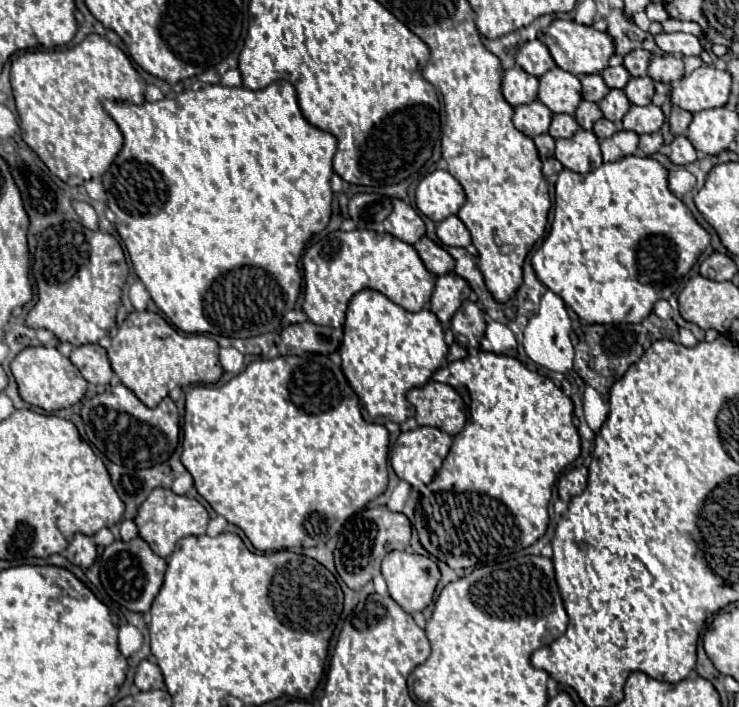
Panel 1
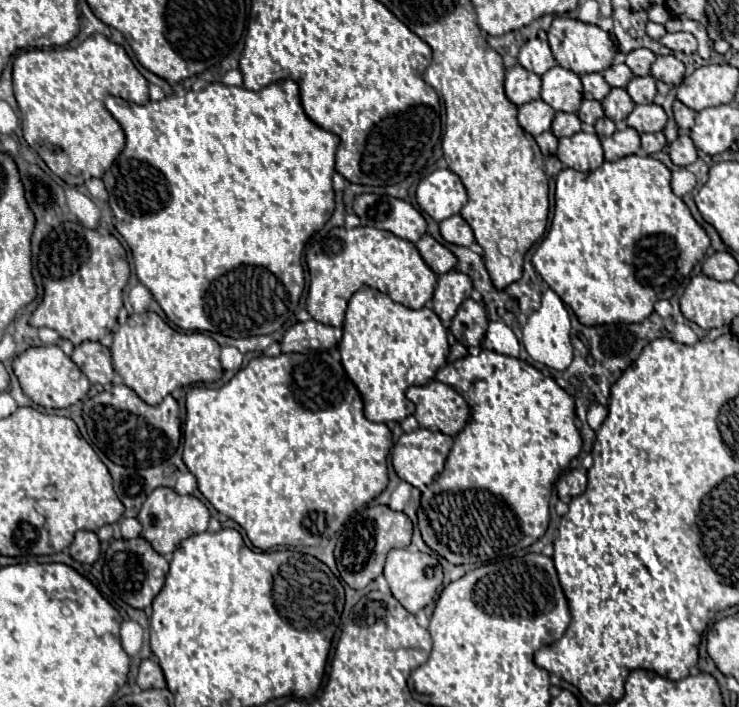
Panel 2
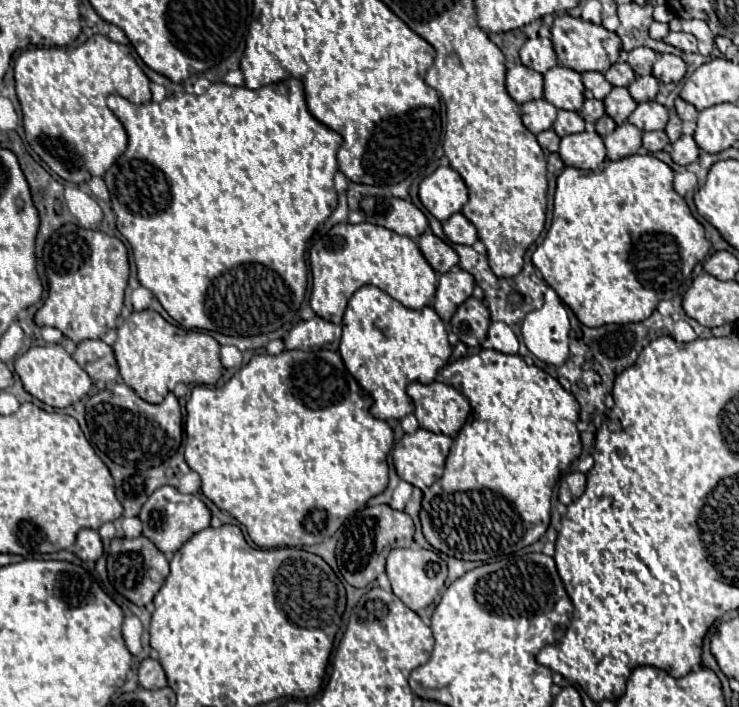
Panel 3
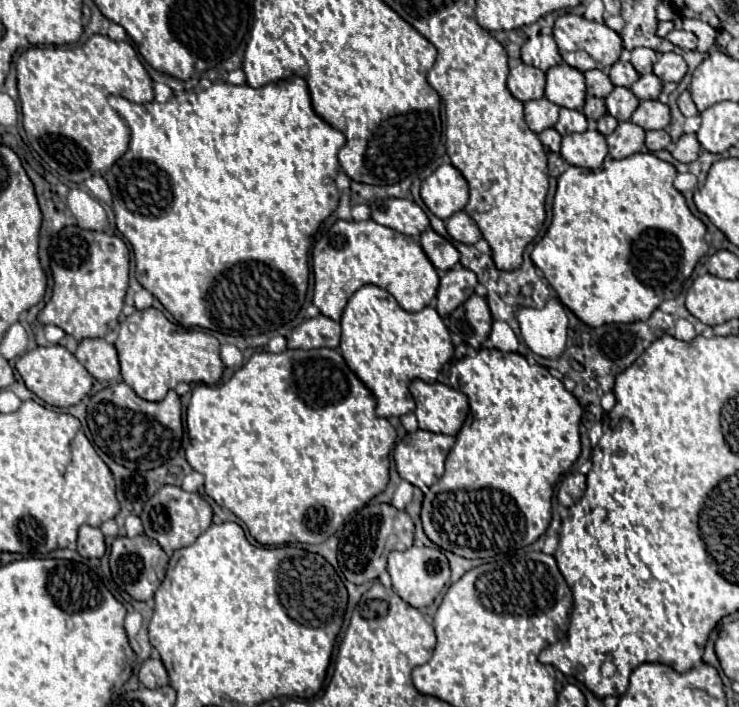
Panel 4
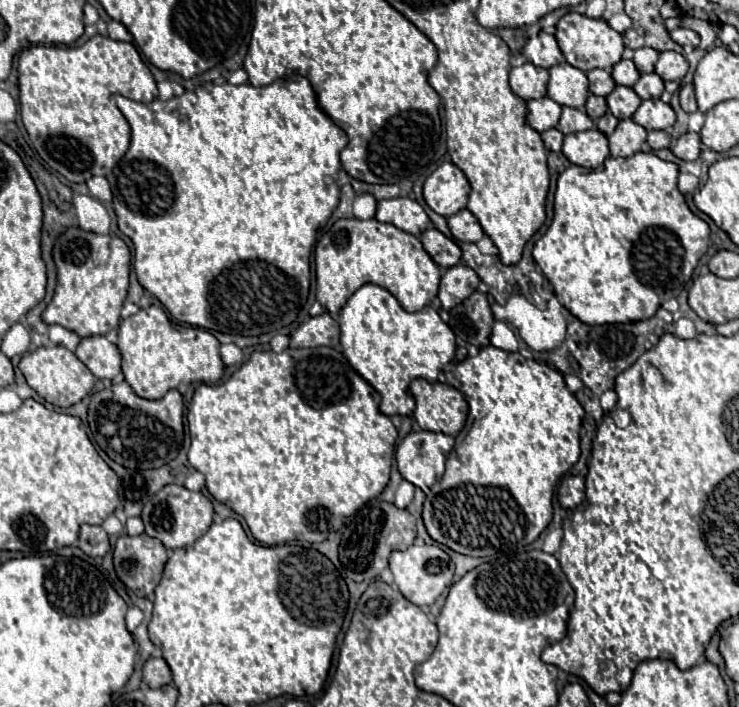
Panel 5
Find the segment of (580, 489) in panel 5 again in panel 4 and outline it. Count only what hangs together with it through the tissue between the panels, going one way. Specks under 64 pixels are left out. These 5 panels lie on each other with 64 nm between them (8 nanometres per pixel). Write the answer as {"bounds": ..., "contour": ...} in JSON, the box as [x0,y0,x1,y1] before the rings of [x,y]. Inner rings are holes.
{"bounds":[558,474,586,508],"contour":[[[566,474],[560,482],[560,490],[558,490],[558,500],[562,506],[570,508],[572,504],[576,504],[582,494],[586,490],[586,476],[582,474]]]}

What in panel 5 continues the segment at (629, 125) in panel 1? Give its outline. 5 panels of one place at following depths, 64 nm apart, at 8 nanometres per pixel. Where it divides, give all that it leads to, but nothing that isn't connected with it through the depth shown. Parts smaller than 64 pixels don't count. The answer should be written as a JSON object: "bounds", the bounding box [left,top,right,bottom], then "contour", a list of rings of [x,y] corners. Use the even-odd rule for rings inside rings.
{"bounds":[632,98,676,130],"contour":[[[652,98],[644,100],[632,118],[646,130],[666,130],[676,122],[676,112],[660,98]]]}

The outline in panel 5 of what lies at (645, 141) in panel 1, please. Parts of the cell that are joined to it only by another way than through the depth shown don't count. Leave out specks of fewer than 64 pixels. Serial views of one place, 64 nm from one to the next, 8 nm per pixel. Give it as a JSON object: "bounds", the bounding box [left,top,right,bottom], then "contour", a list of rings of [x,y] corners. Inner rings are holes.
{"bounds":[648,130,670,150],"contour":[[[652,130],[648,132],[648,144],[652,150],[660,150],[660,148],[670,148],[670,134],[666,130]]]}

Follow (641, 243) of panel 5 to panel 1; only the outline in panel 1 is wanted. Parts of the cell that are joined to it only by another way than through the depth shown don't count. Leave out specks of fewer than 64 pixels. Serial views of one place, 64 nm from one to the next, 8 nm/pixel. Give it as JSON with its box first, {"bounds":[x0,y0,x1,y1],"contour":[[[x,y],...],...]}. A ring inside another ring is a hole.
{"bounds":[532,156,710,324],"contour":[[[626,156],[618,162],[602,164],[600,168],[596,168],[588,174],[578,174],[578,172],[572,172],[572,170],[566,170],[566,168],[558,174],[554,222],[552,222],[550,234],[544,238],[542,246],[532,256],[532,268],[536,270],[536,276],[540,278],[542,284],[546,284],[550,290],[554,290],[554,294],[562,294],[562,300],[566,302],[566,306],[570,306],[578,314],[580,322],[584,322],[584,324],[636,324],[642,322],[642,318],[646,318],[652,312],[652,306],[654,306],[656,300],[660,300],[660,298],[668,300],[680,288],[682,278],[688,274],[688,270],[694,266],[698,256],[708,246],[710,246],[710,234],[694,220],[692,212],[684,206],[684,202],[670,192],[668,170],[650,156],[644,156],[644,158]]]}

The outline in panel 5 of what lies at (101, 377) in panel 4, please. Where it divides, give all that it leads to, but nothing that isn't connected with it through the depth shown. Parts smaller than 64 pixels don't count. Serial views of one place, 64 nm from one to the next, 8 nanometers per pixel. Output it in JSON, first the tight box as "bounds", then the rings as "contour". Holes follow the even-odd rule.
{"bounds":[76,336,120,380],"contour":[[[88,336],[76,348],[76,356],[90,368],[90,372],[104,380],[120,374],[120,352],[106,336]]]}

